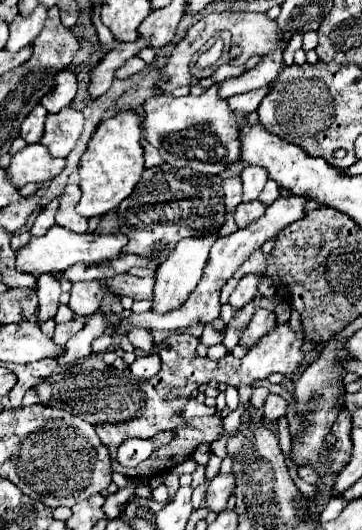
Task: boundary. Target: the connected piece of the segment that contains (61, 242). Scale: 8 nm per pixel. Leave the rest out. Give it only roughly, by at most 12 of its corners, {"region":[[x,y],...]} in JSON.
{"region":[[60,225],[16,251],[16,269],[42,275],[114,259],[126,235],[78,235]]}

